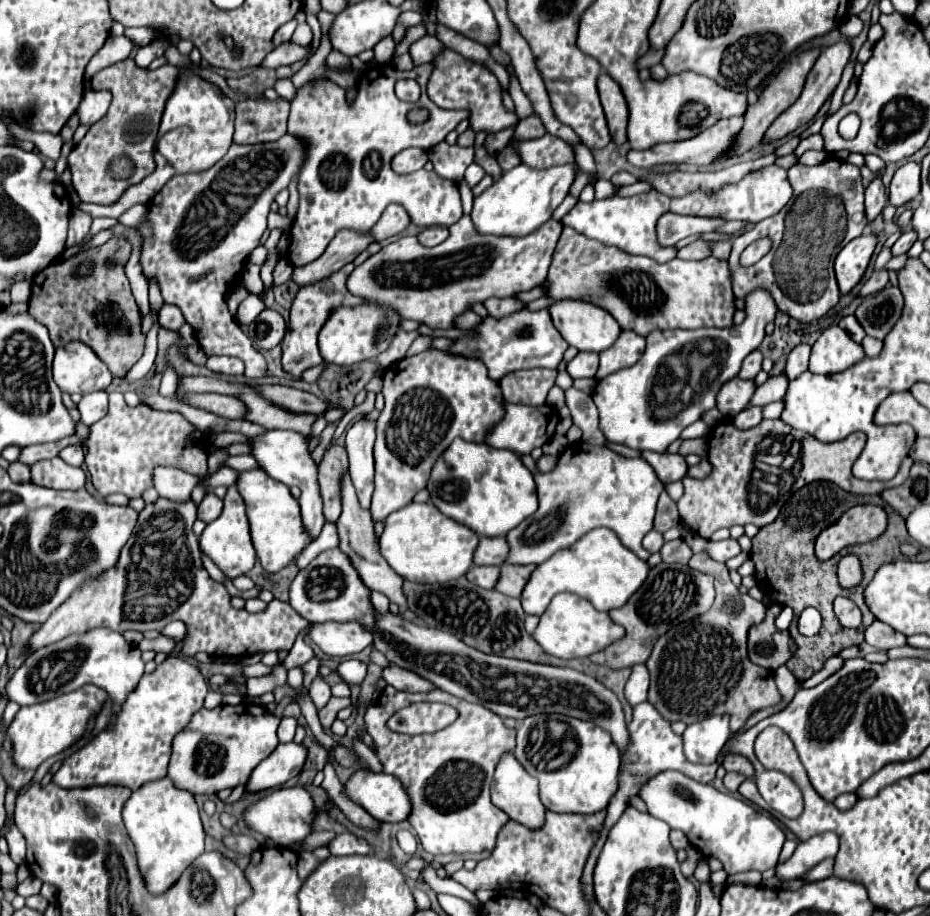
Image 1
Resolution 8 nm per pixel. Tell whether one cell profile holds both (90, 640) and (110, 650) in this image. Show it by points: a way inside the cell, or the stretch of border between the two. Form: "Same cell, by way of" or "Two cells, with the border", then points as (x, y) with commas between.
Same cell, by way of (100, 641)

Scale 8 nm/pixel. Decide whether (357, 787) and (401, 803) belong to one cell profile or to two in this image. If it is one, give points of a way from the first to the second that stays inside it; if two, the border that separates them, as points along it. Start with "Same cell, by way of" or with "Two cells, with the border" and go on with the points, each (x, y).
Same cell, by way of (381, 799)

